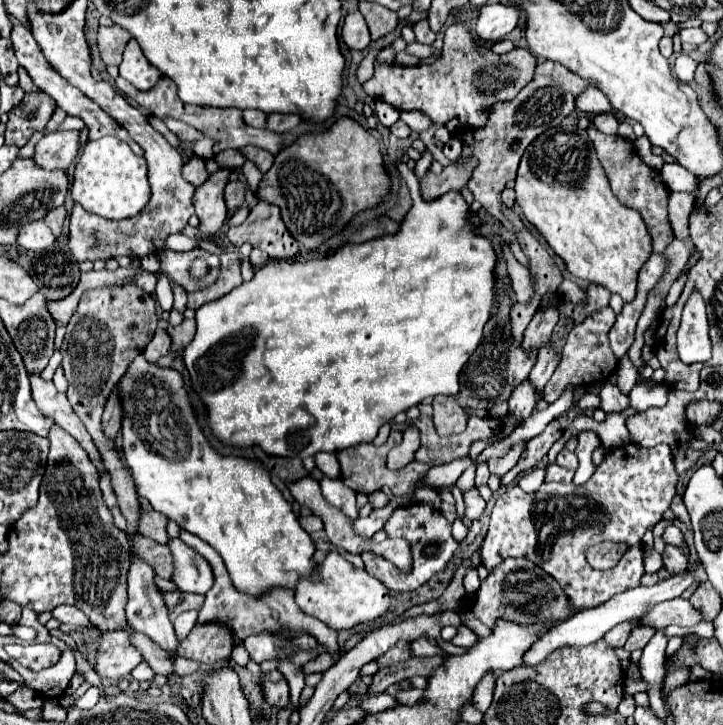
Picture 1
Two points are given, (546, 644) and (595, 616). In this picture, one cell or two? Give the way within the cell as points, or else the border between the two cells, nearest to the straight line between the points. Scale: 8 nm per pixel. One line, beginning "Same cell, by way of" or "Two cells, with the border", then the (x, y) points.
Same cell, by way of (546, 642)

